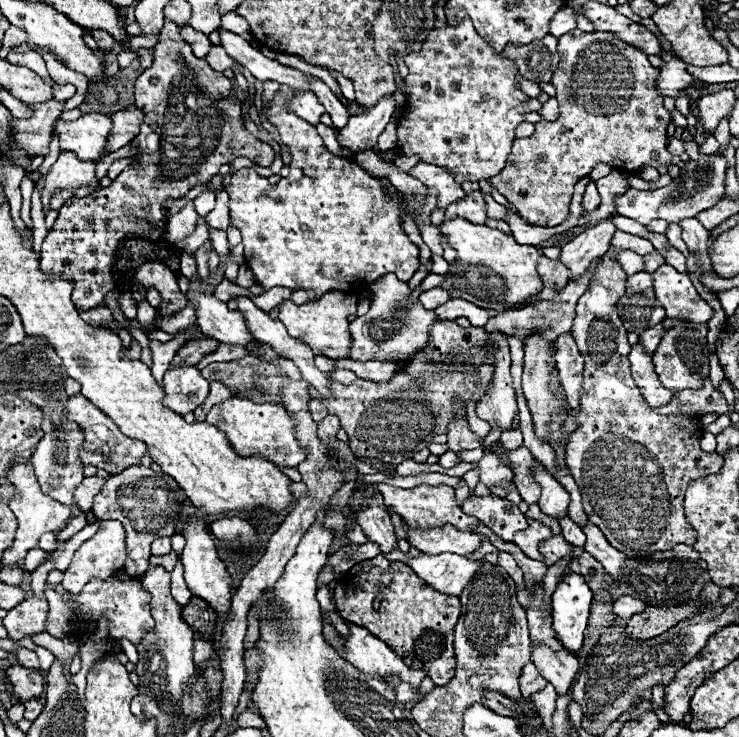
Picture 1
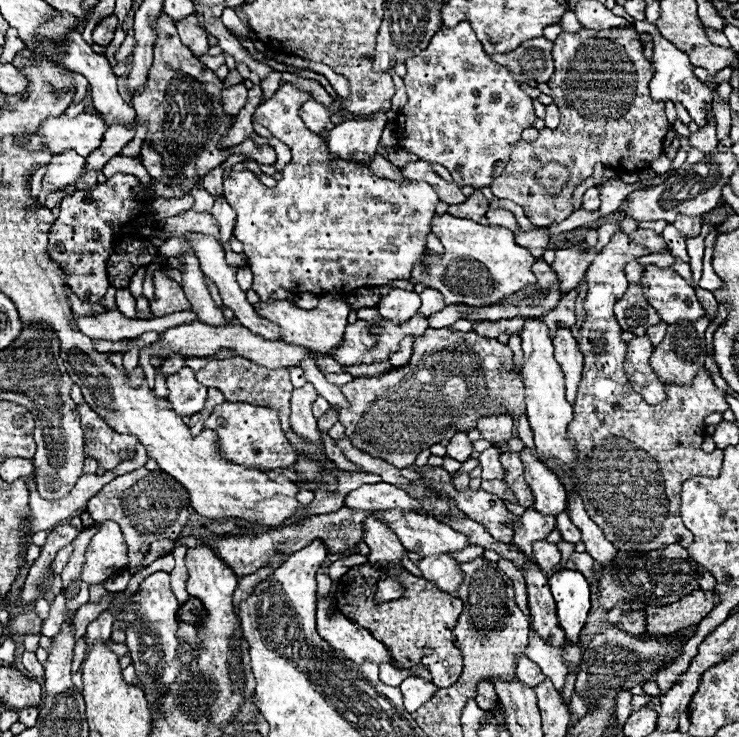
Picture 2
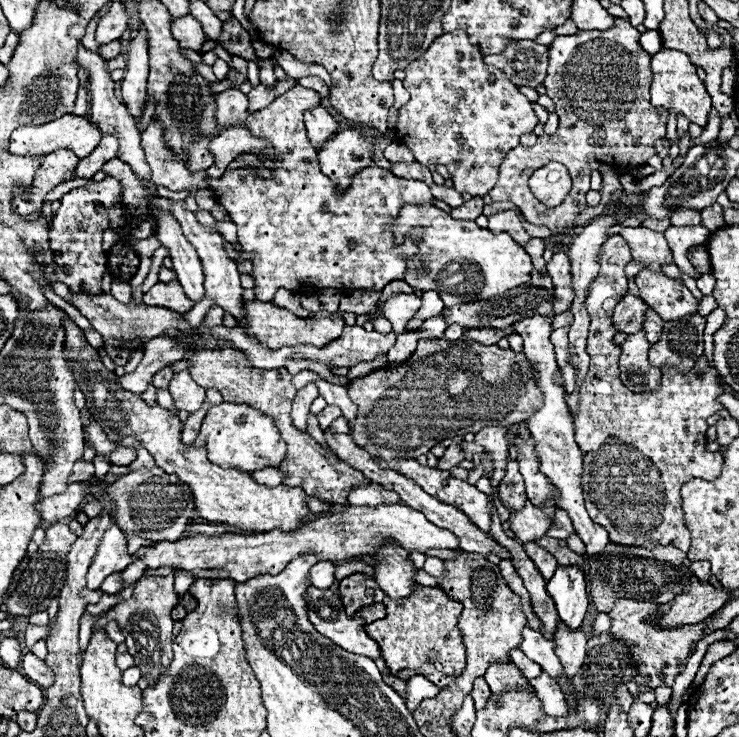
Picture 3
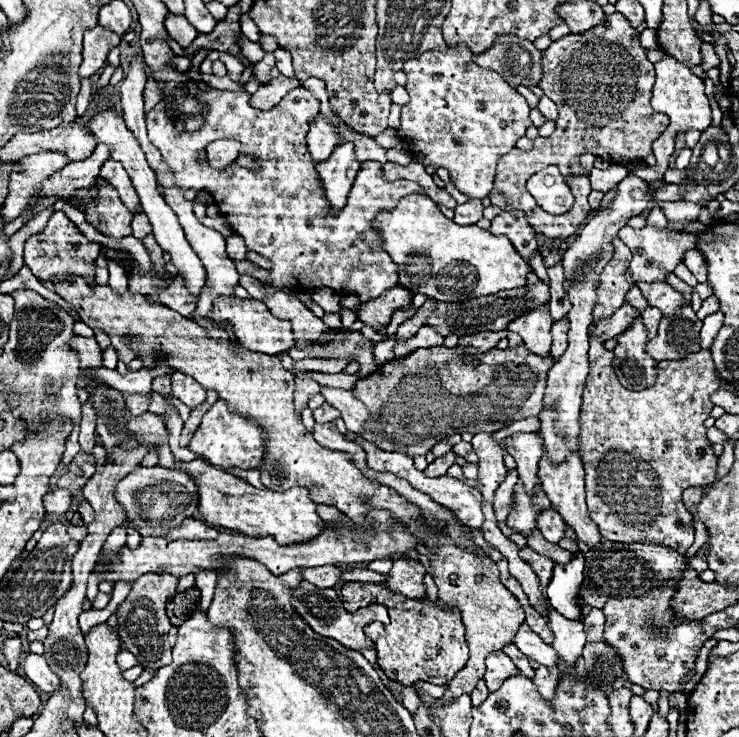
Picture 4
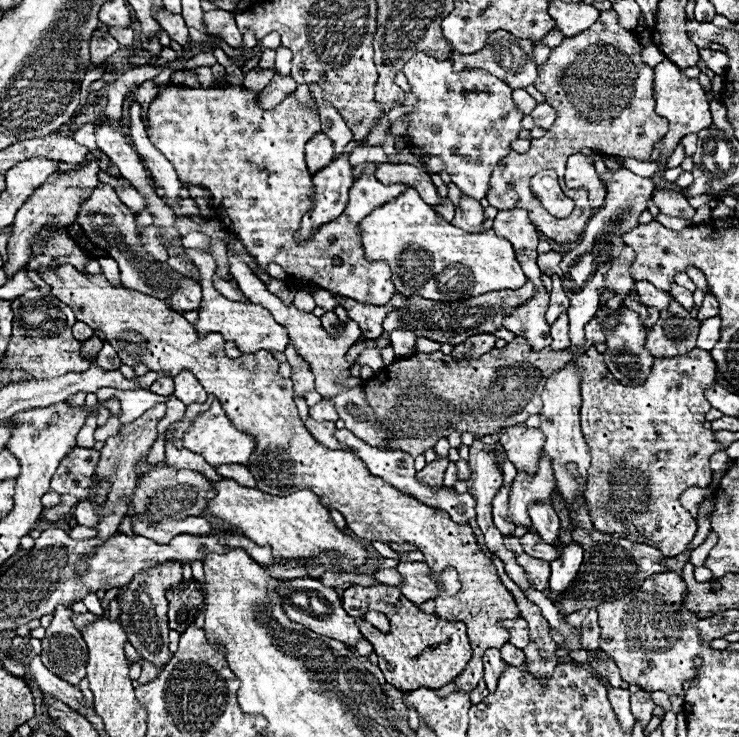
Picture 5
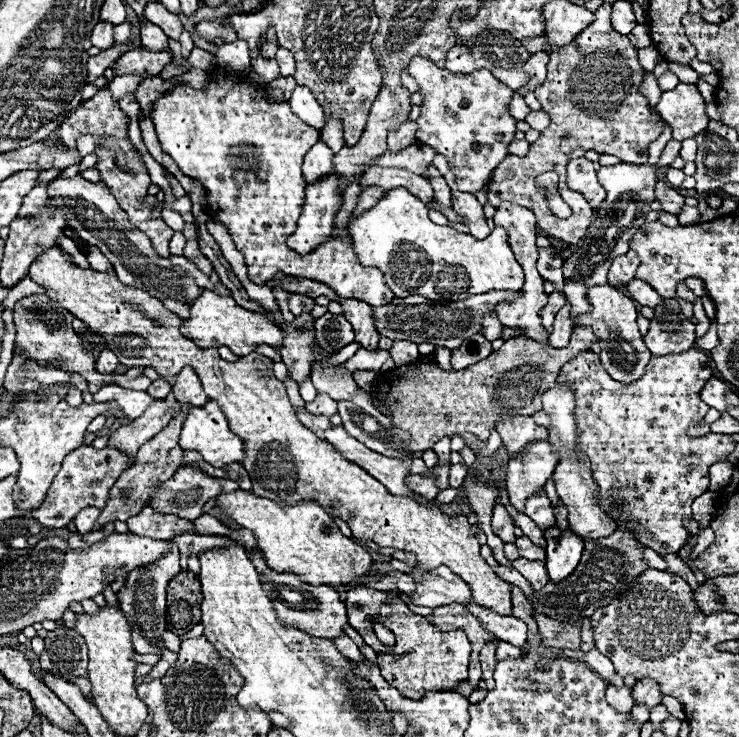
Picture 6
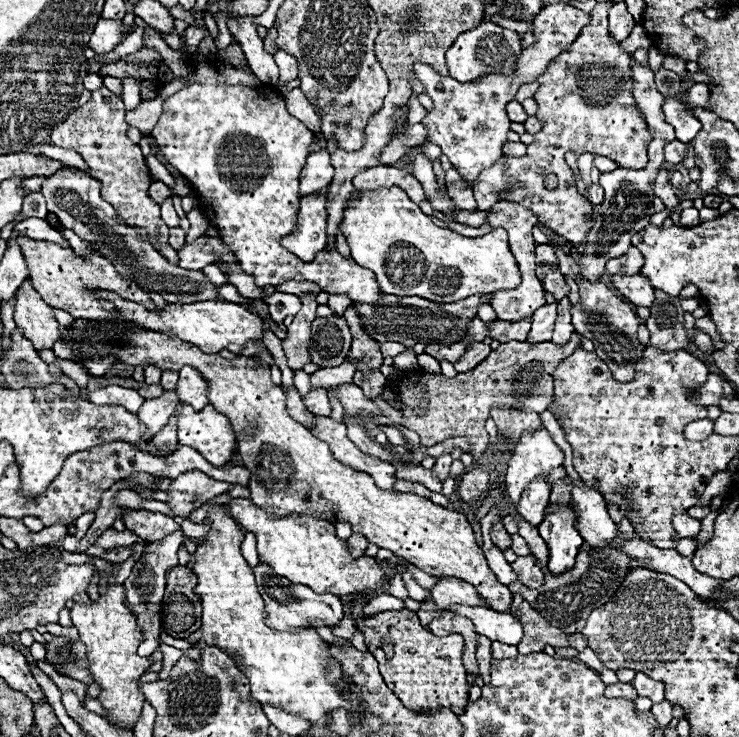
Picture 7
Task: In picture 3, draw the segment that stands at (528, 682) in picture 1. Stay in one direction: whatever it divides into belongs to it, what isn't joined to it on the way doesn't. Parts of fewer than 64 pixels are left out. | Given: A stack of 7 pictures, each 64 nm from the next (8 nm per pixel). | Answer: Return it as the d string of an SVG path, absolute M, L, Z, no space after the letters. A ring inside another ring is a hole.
M518 648L510 650L510 658L512 658L512 662L522 670L522 674L524 674L526 680L532 680L532 678L538 678L538 676L540 676L542 668L540 668L538 664L530 662L530 660L528 660L528 658L518 650Z

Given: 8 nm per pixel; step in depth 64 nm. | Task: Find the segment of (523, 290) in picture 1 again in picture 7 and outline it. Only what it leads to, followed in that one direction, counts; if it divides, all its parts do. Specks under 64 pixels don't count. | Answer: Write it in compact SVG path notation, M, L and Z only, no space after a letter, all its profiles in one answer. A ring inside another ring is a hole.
M396 186L358 190L358 198L346 202L340 232L350 246L352 258L376 274L376 282L386 294L420 296L430 302L450 304L474 294L492 294L494 290L514 288L520 282L520 274L514 264L514 256L508 250L508 238L504 230L492 230L486 236L468 238L448 228L440 228L418 208L416 202L406 196L404 190Z

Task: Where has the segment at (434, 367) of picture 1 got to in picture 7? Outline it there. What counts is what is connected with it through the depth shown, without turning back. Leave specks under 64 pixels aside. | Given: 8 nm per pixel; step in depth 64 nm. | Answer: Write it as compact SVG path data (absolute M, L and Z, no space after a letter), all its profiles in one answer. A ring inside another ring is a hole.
M572 334L572 338L564 346L554 346L552 342L536 344L534 348L528 342L506 342L488 354L474 370L466 374L456 374L454 378L446 376L428 376L428 374L402 374L398 378L396 388L392 390L398 400L406 406L420 404L424 396L428 402L426 416L418 418L412 410L402 410L406 418L404 426L414 430L420 436L420 444L430 448L438 442L444 442L454 436L466 436L471 444L471 452L476 462L488 448L488 432L484 430L484 422L490 416L490 406L502 402L506 406L518 406L526 412L544 412L552 400L552 372L562 358L570 356L574 348L580 346L580 334Z

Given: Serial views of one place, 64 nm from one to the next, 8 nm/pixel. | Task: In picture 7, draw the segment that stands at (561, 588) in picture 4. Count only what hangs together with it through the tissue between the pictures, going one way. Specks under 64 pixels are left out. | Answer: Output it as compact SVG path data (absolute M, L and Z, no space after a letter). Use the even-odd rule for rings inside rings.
M548 504L544 522L538 526L540 536L546 540L550 550L548 570L552 574L562 574L574 566L578 548L582 546L582 536L576 530L576 512L572 504Z

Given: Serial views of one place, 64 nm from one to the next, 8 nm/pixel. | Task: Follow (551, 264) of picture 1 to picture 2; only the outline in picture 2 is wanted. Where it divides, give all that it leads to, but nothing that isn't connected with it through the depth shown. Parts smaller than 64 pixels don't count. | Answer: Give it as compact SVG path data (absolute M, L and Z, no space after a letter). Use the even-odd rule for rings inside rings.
M538 260L532 266L532 272L536 276L536 288L538 292L532 292L532 286L526 286L524 290L518 290L516 294L506 296L502 302L494 302L490 306L482 308L464 308L468 312L466 320L486 320L486 322L498 322L498 320L512 320L512 318L532 318L542 316L556 308L560 300L560 282L556 274L550 270L550 266L544 260Z

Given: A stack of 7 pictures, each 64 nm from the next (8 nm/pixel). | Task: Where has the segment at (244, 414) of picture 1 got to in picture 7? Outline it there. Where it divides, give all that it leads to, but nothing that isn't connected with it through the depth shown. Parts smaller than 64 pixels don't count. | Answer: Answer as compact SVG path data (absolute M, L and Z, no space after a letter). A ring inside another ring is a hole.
M182 404L178 414L178 444L198 450L210 464L220 468L230 462L236 436L230 420L210 404L200 412Z

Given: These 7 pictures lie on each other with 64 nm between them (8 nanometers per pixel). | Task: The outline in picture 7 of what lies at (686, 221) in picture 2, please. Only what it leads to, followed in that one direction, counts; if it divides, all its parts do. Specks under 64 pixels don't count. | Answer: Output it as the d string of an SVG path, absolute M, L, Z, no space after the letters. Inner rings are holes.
M660 168L660 174L656 178L656 186L654 186L654 194L658 198L662 198L662 202L666 204L668 210L672 210L674 206L680 204L680 198L676 196L674 186L670 184L670 172L666 168Z

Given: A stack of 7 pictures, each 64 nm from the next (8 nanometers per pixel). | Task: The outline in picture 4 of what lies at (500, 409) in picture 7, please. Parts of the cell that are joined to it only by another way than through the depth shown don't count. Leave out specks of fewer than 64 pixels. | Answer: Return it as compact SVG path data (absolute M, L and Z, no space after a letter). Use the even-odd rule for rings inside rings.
M516 432L504 438L504 448L516 460L518 476L524 480L528 494L538 484L538 462L544 454L542 442L544 440L536 432Z

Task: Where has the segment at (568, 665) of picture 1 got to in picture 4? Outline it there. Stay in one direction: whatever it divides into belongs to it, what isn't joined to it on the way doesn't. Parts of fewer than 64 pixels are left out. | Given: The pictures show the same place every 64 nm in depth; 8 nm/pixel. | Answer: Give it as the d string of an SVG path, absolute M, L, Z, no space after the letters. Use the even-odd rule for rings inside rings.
M526 622L518 628L518 632L516 632L516 636L514 636L514 644L516 644L518 650L522 650L526 656L534 658L536 662L540 662L540 664L544 664L544 666L548 666L548 668L558 664L558 658L560 658L558 652L556 652L552 646L544 644L544 642L540 640L540 636L534 634L534 632L528 628Z

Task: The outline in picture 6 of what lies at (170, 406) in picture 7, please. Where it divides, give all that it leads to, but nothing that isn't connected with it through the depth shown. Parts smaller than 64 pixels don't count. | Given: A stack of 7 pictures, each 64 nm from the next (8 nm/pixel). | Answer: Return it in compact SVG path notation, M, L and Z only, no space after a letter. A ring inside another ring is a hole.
M156 400L130 426L114 430L114 434L108 440L108 446L114 446L130 456L136 456L138 448L150 438L154 438L170 420L172 420L172 408L168 406L168 402Z

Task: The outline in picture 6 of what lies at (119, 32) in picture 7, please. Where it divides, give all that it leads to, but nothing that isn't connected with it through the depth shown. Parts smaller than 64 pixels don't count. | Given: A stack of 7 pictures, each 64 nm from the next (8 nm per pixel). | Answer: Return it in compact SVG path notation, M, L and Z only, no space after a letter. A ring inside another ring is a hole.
M98 22L90 40L92 40L92 46L100 50L108 50L110 46L114 46L114 24Z

